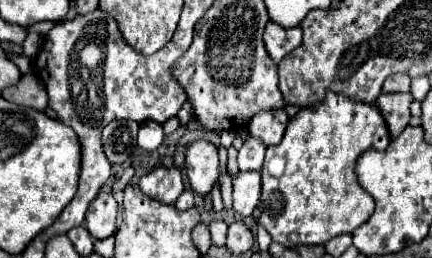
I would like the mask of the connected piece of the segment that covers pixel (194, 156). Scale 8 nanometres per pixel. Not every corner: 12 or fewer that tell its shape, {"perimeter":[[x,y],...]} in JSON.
{"perimeter":[[208,141],[186,149],[186,175],[198,195],[220,177],[218,149]]}

